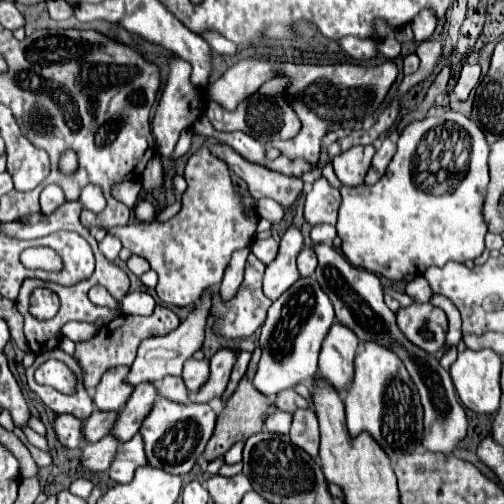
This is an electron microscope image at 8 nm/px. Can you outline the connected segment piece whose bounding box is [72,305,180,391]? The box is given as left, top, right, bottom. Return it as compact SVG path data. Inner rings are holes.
M156 305L154 313L148 315L148 317L142 317L142 315L118 315L110 323L102 325L100 331L96 333L96 337L76 343L76 351L72 355L80 363L82 371L84 371L84 387L92 391L98 385L104 371L108 371L110 367L132 365L132 361L136 357L136 349L144 339L154 337L154 335L168 335L170 331L174 331L178 327L178 323L180 323L178 317L170 309Z

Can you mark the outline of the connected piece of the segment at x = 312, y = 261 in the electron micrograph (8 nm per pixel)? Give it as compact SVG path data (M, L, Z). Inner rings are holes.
M302 249L298 255L298 271L302 277L310 277L318 265L314 249Z

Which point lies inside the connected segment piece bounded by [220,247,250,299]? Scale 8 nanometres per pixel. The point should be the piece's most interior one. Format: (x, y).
(235, 272)

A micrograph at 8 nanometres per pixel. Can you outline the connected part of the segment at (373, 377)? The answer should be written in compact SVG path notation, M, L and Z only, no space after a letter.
M368 343L358 351L356 373L344 395L344 405L350 437L360 435L362 431L370 433L392 461L422 449L422 403L416 393L416 385L408 377L408 371L398 357L394 357L388 349Z

